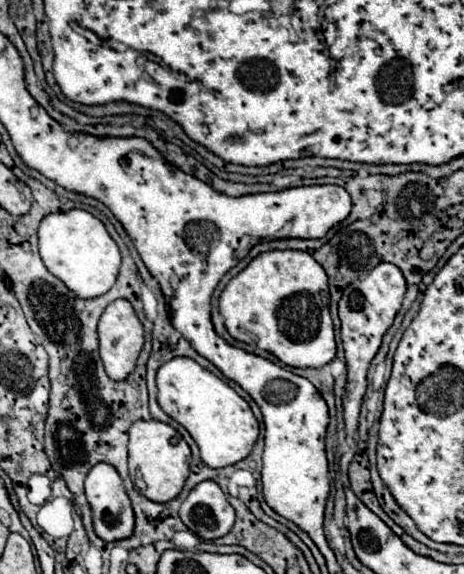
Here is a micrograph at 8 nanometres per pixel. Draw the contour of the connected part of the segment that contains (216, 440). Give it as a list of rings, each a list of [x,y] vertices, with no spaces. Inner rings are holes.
[[[175,357],[157,371],[159,407],[177,423],[181,423],[199,445],[201,459],[207,467],[221,469],[243,461],[259,435],[259,423],[249,403],[239,397],[223,379],[203,369],[189,357]]]

